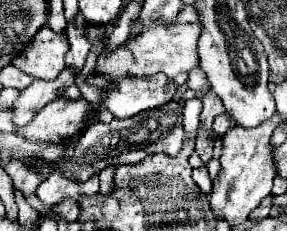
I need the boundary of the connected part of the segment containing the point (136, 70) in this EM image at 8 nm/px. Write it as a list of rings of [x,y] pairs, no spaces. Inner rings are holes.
[[[173,24],[173,26],[155,26],[149,30],[143,30],[135,40],[121,44],[117,50],[103,52],[97,58],[97,74],[109,74],[111,78],[119,76],[147,76],[155,72],[165,72],[169,78],[177,76],[177,72],[191,72],[195,66],[199,66],[199,54],[197,54],[197,42],[199,42],[201,26],[195,24]]]

